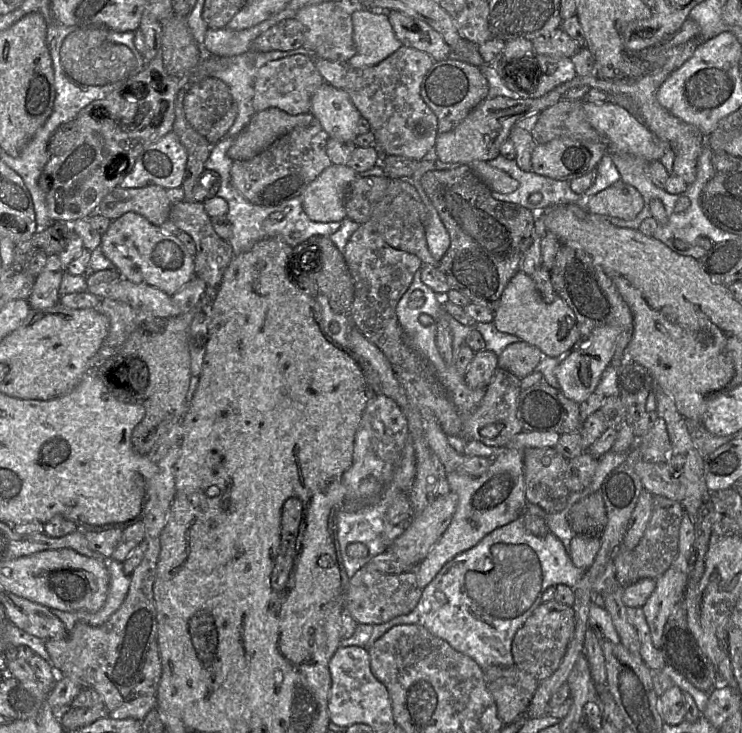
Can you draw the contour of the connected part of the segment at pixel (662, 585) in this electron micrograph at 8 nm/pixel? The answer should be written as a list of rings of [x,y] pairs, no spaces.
[[[681,554],[672,562],[667,571],[658,577],[656,580],[656,587],[650,595],[644,606],[642,607],[647,620],[652,643],[655,648],[661,649],[663,645],[664,627],[670,617],[676,604],[684,597],[687,582],[689,577],[689,563],[688,559]]]

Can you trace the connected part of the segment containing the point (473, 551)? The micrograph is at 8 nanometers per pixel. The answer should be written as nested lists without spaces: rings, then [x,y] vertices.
[[[522,516],[513,520],[512,522],[498,527],[492,532],[484,536],[476,545],[470,549],[456,555],[450,561],[448,561],[439,573],[430,581],[430,583],[423,589],[422,595],[416,607],[408,614],[397,616],[388,622],[382,624],[373,625],[372,634],[366,645],[367,648],[378,640],[384,633],[396,625],[400,624],[417,624],[428,629],[435,636],[448,642],[457,651],[468,655],[474,661],[476,661],[483,669],[489,666],[513,666],[514,659],[512,655],[512,642],[517,630],[524,624],[526,619],[533,613],[533,611],[542,603],[542,595],[546,589],[550,586],[557,586],[559,584],[565,584],[572,587],[579,582],[583,577],[587,569],[577,568],[571,557],[567,554],[565,547],[560,539],[549,532],[546,536],[536,536],[527,530],[523,523]]]

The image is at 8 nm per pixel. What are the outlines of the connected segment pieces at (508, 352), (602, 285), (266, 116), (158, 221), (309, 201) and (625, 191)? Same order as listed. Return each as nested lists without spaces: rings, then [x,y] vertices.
[[[519,341],[506,347],[498,357],[498,369],[504,369],[519,379],[535,371],[544,355],[535,346]]]
[[[561,244],[550,271],[551,282],[558,296],[572,309],[583,339],[601,326],[613,326],[619,331],[610,365],[620,367],[627,358],[627,346],[633,335],[633,317],[611,279],[596,265],[591,256]]]
[[[278,108],[256,112],[249,124],[239,133],[227,151],[233,161],[249,160],[281,136],[298,127],[308,126],[314,119],[312,113],[290,115]]]
[[[150,185],[143,188],[114,187],[99,203],[96,213],[115,220],[127,212],[135,212],[150,223],[160,226],[169,219],[172,204],[166,189]]]
[[[331,164],[308,184],[302,205],[315,222],[341,222],[346,217],[344,194],[358,173],[348,165]]]
[[[619,180],[584,200],[584,207],[593,214],[631,220],[642,211],[644,200],[636,188]]]

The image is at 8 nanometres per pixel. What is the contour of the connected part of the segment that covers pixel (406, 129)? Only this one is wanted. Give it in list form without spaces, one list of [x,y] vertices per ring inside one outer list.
[[[404,45],[380,63],[360,69],[348,62],[314,58],[324,81],[346,91],[361,116],[369,121],[380,154],[415,160],[425,157],[438,136],[437,117],[421,96],[422,80],[433,62],[429,54]]]

